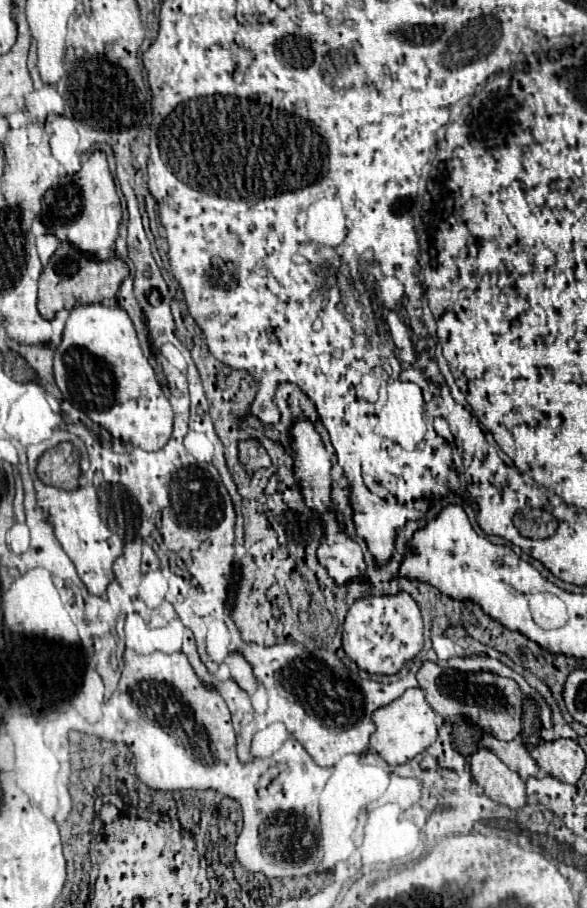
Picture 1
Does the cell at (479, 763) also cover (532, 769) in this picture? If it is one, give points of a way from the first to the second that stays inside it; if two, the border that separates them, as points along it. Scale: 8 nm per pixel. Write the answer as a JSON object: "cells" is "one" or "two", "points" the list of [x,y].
{"cells":"two","points":[[480,746],[491,750],[510,770],[517,772],[520,778],[524,780]]}

